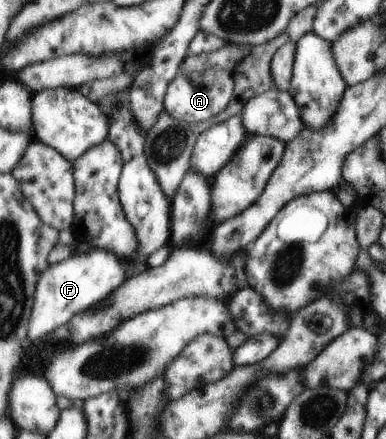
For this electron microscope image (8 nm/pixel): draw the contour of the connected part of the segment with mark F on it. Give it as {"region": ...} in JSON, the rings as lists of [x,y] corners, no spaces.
{"region":[[[93,247],[86,254],[72,253],[66,260],[51,264],[36,289],[34,308],[29,319],[29,337],[33,341],[45,339],[62,325],[69,324],[75,316],[103,301],[127,279],[124,267],[114,254]]]}

